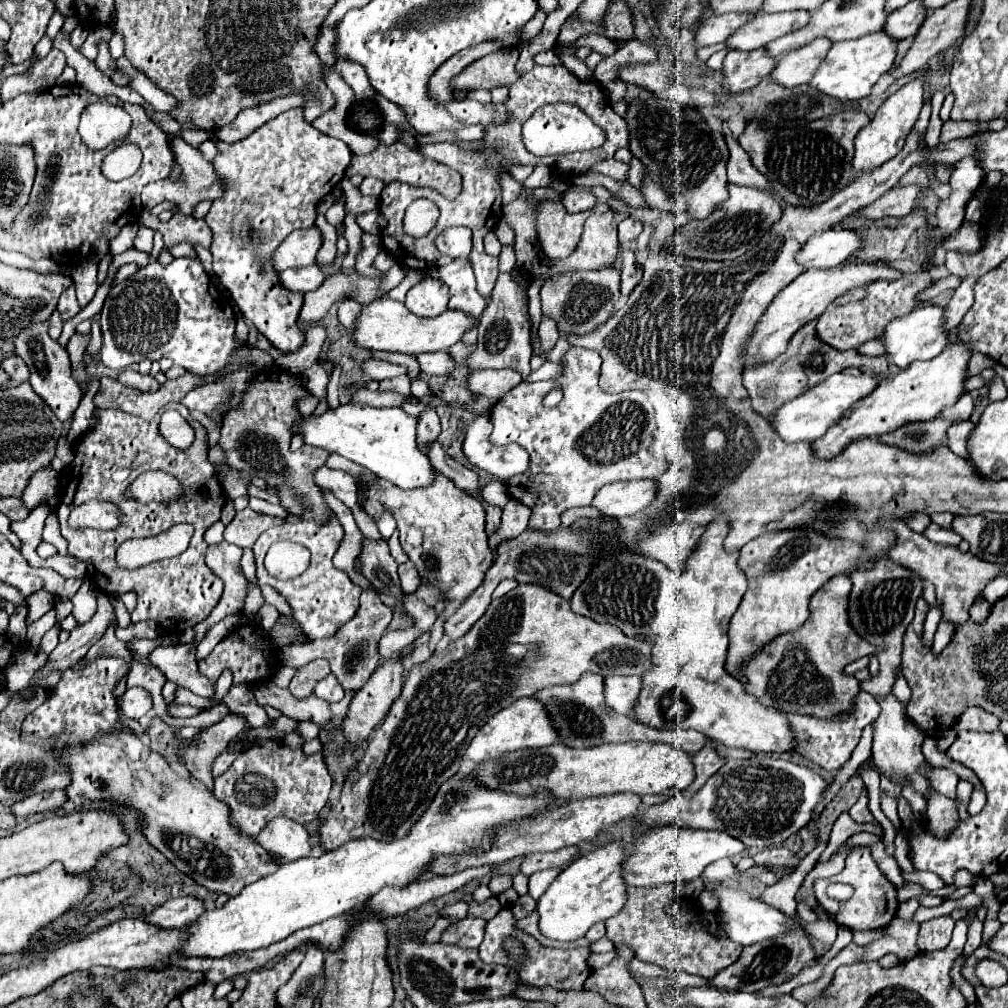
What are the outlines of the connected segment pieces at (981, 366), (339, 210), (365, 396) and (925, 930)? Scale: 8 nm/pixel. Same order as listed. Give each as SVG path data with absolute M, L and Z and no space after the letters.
M973 354L968 363L967 376L970 378L970 376L978 375L986 368L993 368L993 365L995 365L995 361L991 358L989 359L988 356Z
M341 191L341 199L339 201L334 203L325 214L327 221L336 228L338 236L343 234L343 220L345 217L343 202L345 201L345 194L343 191Z
M359 389L353 393L353 401L365 403L371 407L391 407L391 405L403 405L407 401L405 395L397 391L369 391L369 389Z
M945 915L945 917L935 917L919 927L919 937L917 937L917 949L921 953L925 951L937 951L943 949L943 943L951 941L951 931L953 931L955 921Z

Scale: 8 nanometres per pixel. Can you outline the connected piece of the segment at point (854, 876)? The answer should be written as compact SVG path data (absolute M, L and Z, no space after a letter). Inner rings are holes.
M855 847L855 851L847 857L847 865L845 869L829 879L817 879L815 881L815 895L817 901L823 905L825 913L837 923L843 925L847 929L881 929L885 927L897 911L897 891L895 887L887 881L887 877L883 877L883 873L879 871L877 863L871 857L871 851L867 847ZM829 883L847 883L853 887L853 897L845 899L845 901L837 901L837 899L825 899L825 889Z

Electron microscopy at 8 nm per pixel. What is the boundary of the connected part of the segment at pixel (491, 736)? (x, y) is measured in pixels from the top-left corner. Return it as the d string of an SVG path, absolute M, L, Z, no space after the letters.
M523 697L523 699L515 701L513 705L501 709L499 713L495 713L477 731L471 745L467 747L467 757L473 763L493 761L495 757L501 757L507 751L515 751L515 749L523 749L523 747L547 747L555 741L559 741L559 737L557 737L553 725L547 723L547 711L539 705L539 701L535 701L531 697Z

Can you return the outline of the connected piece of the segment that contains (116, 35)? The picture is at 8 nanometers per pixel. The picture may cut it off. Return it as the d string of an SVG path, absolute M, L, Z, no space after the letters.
M111 21L111 23L109 23L109 27L111 27L111 31L113 31L113 37L111 37L111 41L109 41L111 55L113 55L113 59L119 59L119 57L123 57L125 41L123 41L123 35L115 29L115 21Z

